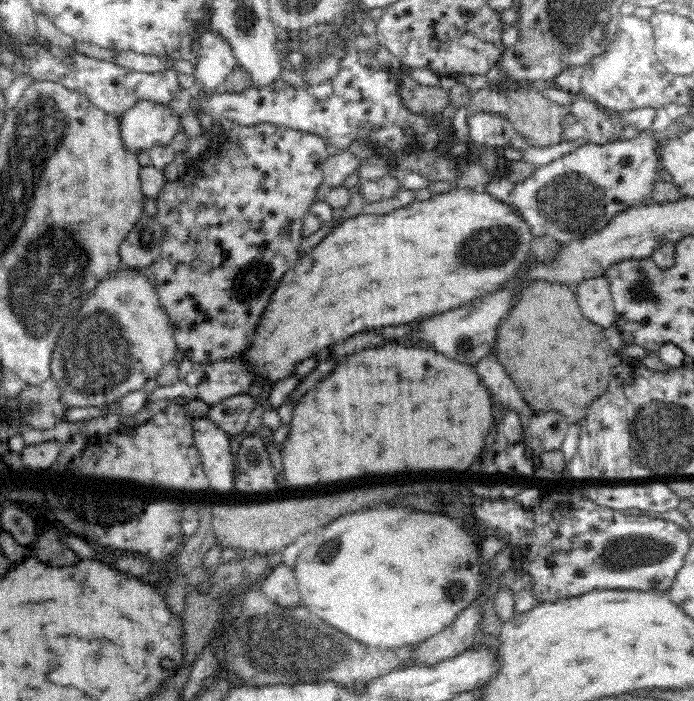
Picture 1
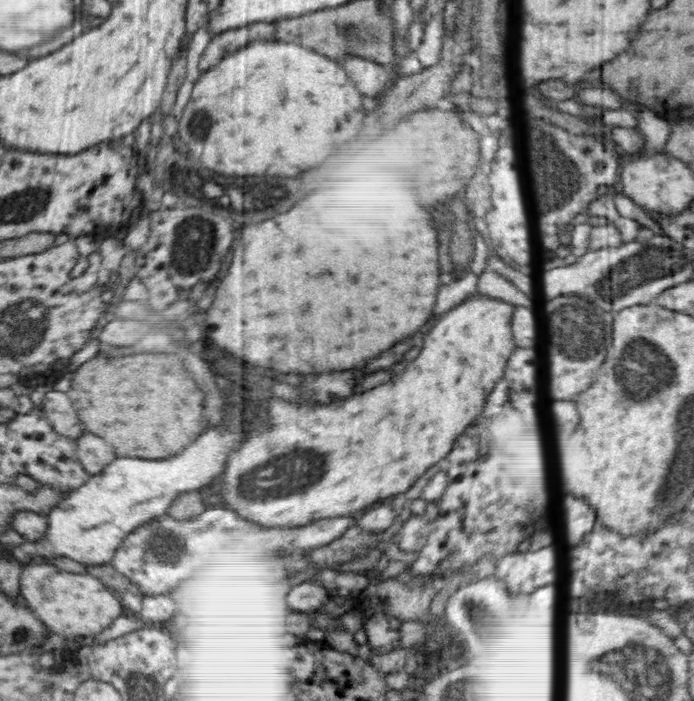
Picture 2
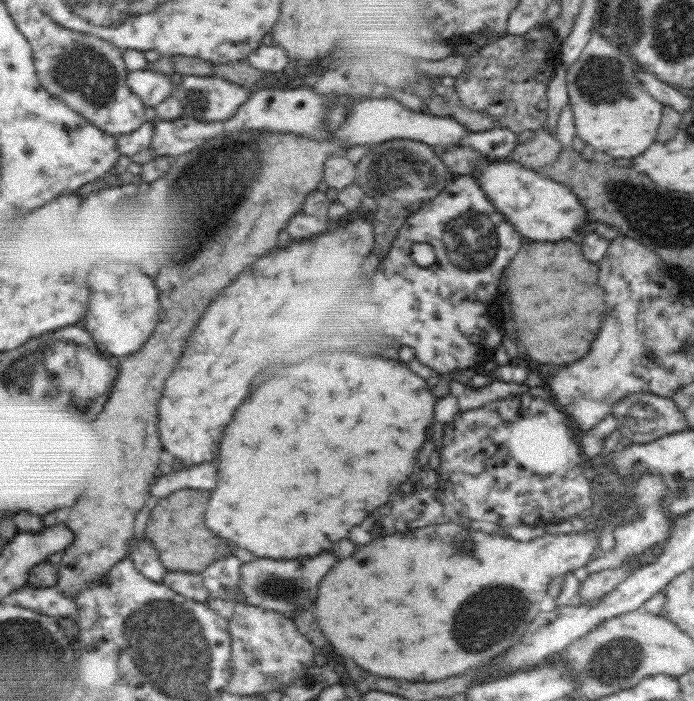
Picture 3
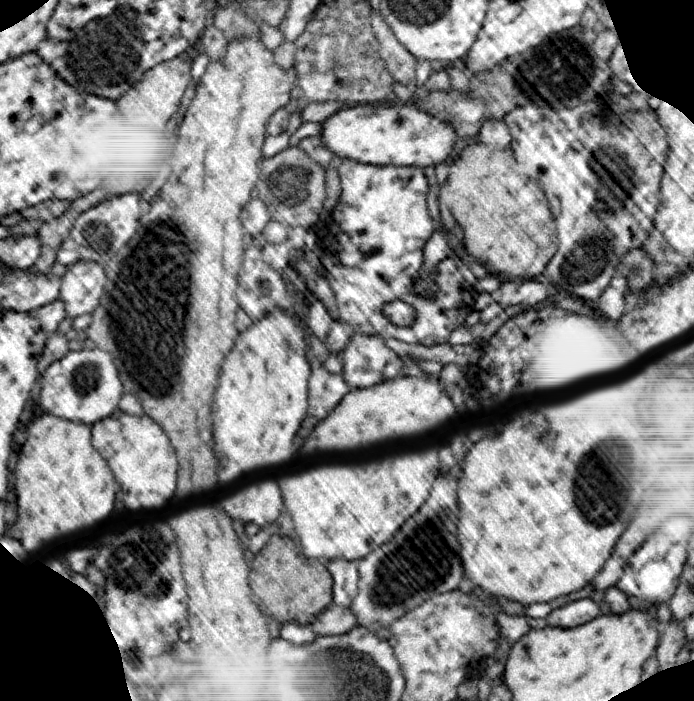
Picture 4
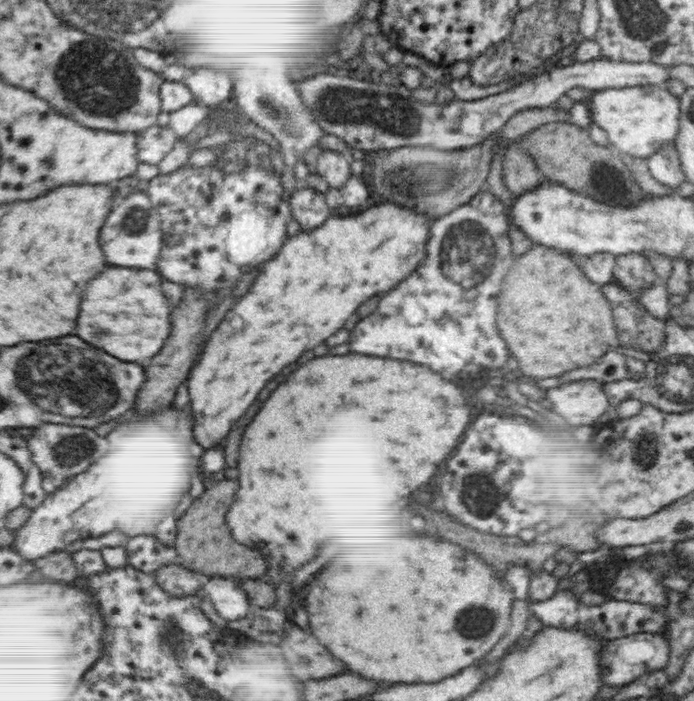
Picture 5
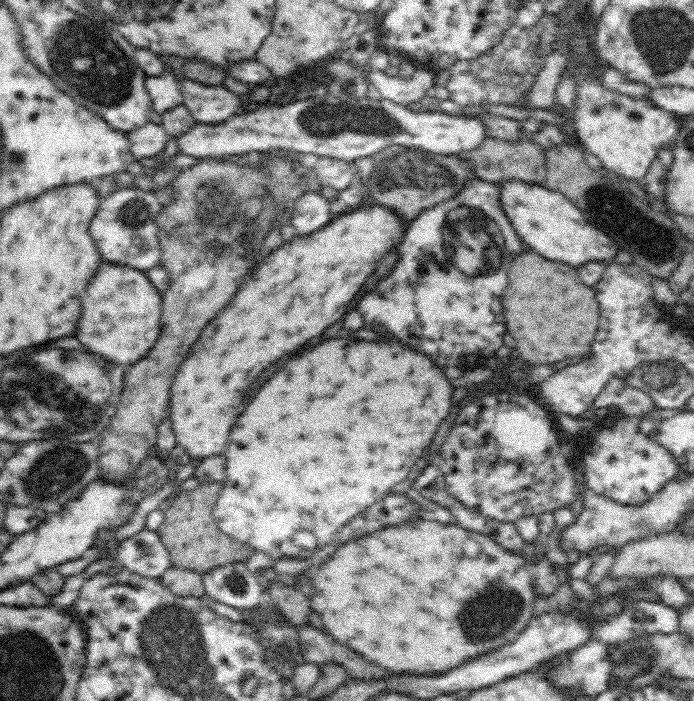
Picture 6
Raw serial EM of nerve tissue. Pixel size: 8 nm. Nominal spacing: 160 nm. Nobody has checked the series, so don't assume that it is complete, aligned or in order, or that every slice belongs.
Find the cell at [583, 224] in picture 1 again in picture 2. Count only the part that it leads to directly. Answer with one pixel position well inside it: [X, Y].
[153, 560]

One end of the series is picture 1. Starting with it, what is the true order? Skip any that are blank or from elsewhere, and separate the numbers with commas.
1, 2, 5, 6, 3, 4

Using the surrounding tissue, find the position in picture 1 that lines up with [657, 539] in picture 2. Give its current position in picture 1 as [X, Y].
[46, 102]

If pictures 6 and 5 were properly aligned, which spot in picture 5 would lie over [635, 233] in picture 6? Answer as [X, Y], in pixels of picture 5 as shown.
[636, 205]

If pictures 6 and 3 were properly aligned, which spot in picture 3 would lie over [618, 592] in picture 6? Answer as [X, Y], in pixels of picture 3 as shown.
[619, 592]

